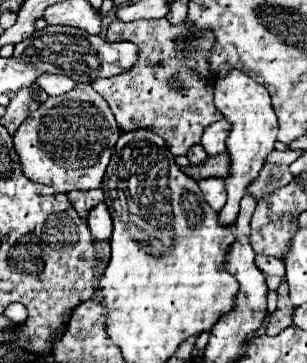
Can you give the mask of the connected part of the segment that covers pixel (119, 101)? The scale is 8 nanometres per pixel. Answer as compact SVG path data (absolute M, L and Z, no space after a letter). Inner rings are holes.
M115 19L107 29L105 39L135 43L139 49L137 63L121 75L97 79L95 83L91 83L91 87L109 103L121 131L149 129L165 139L165 145L173 155L185 155L193 145L201 141L203 131L211 123L223 119L223 115L213 105L215 75L209 71L209 65L205 61L205 55L213 47L213 35L207 31L205 35L195 39L191 43L195 51L185 59L173 45L173 39L183 31L183 23L171 25L167 19L131 23Z

